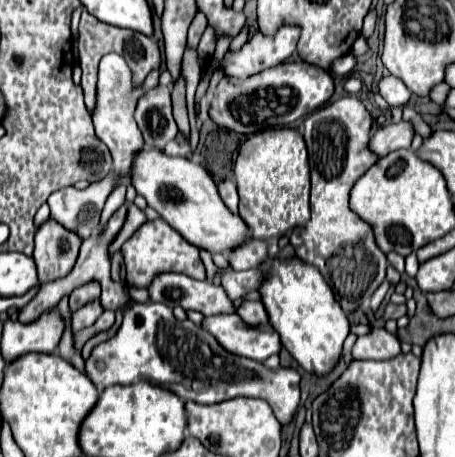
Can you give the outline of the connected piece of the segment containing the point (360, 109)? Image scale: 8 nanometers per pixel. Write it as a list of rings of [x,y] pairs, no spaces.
[[[357,96],[339,98],[315,110],[303,122],[303,138],[311,166],[311,220],[307,228],[303,228],[303,236],[291,236],[289,240],[303,262],[319,268],[345,312],[369,304],[369,298],[383,282],[387,268],[383,266],[385,254],[375,242],[373,228],[349,206],[351,188],[379,160],[369,148],[371,126],[373,116]]]

